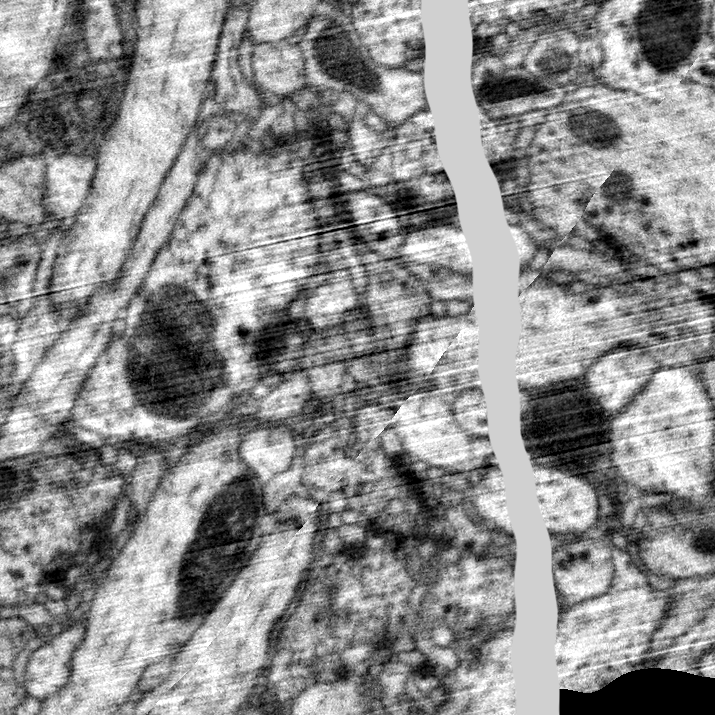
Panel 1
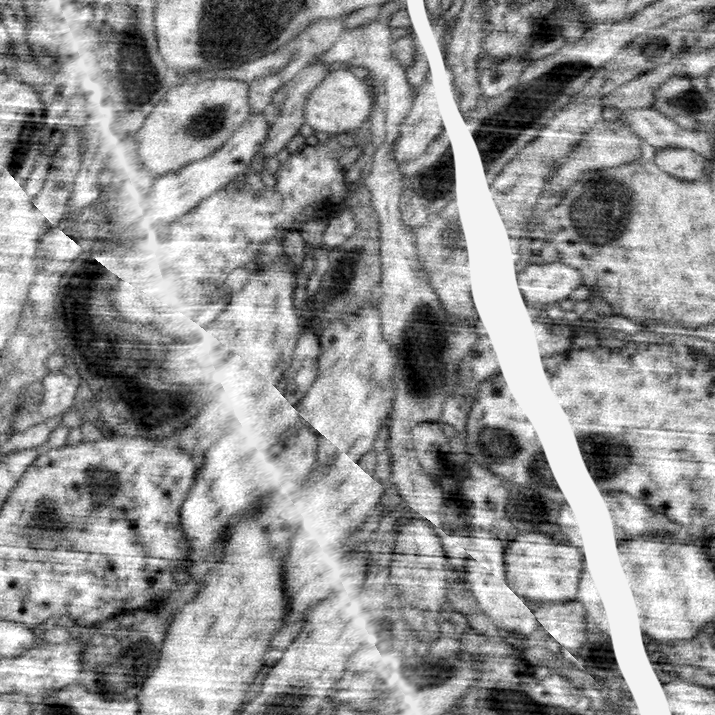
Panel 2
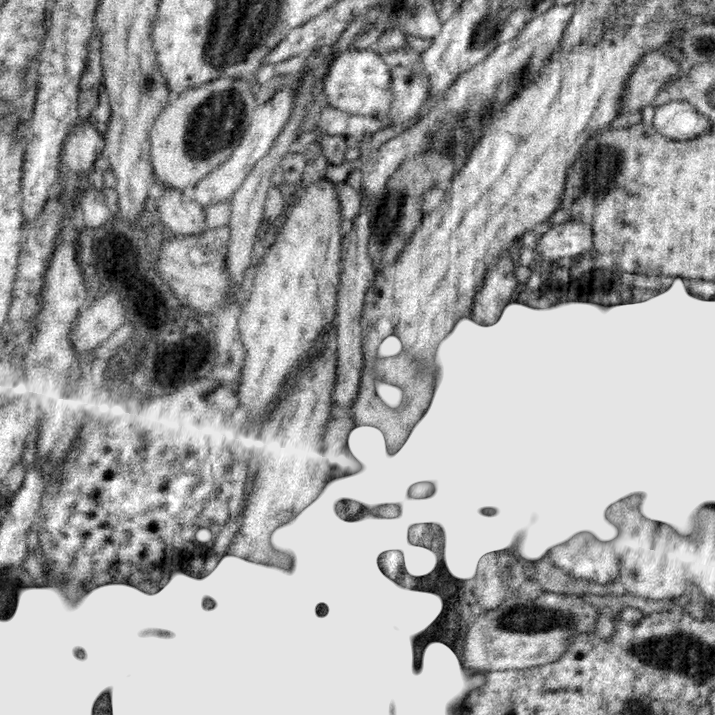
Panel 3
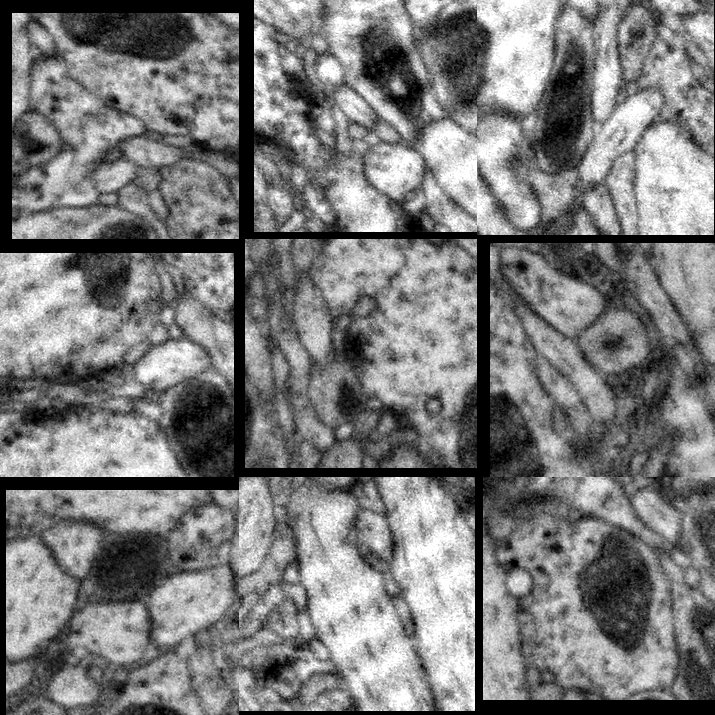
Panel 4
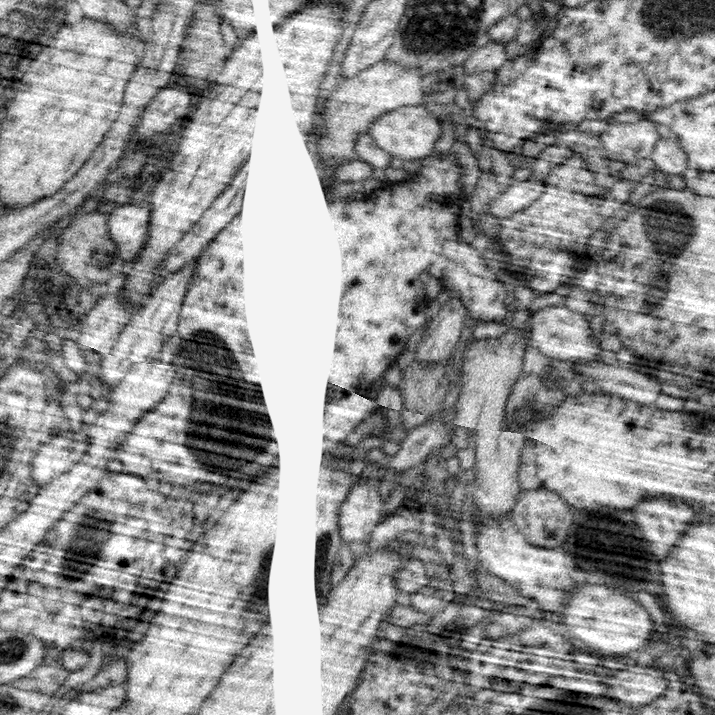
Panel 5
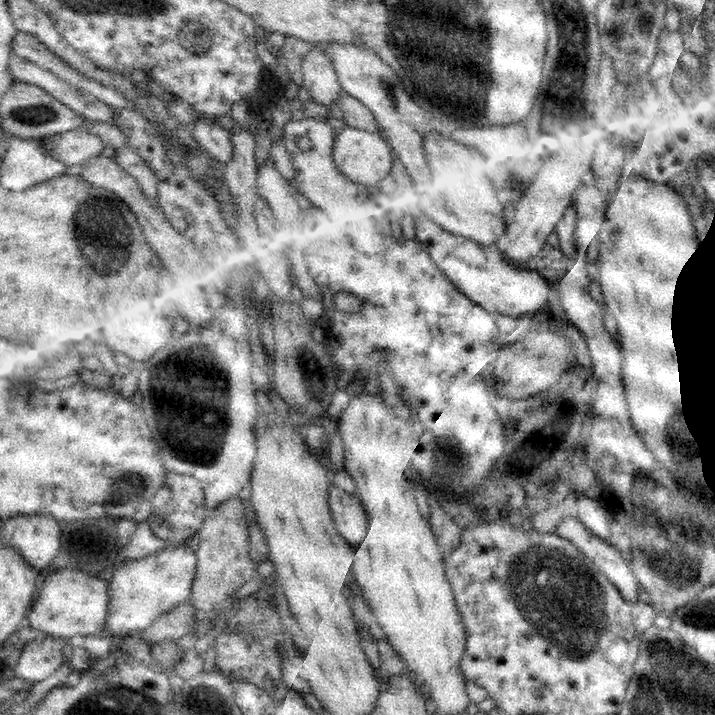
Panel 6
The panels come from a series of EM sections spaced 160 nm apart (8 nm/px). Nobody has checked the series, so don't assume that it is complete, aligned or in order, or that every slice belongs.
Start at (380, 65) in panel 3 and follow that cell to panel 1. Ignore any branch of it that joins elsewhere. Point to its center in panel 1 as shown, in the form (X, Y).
(278, 66)

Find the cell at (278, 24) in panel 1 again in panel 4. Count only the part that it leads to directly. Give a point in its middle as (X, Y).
(459, 160)

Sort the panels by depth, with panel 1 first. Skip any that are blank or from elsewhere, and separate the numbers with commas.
1, 5, 4, 6, 2, 3

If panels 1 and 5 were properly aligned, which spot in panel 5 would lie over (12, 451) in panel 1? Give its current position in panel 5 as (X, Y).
(67, 495)

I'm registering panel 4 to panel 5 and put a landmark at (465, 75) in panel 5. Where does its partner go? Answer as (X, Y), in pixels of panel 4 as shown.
(359, 102)

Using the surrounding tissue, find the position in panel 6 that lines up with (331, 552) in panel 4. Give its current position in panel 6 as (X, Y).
(316, 541)

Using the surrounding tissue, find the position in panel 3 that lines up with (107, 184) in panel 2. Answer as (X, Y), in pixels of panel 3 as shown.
(114, 166)

